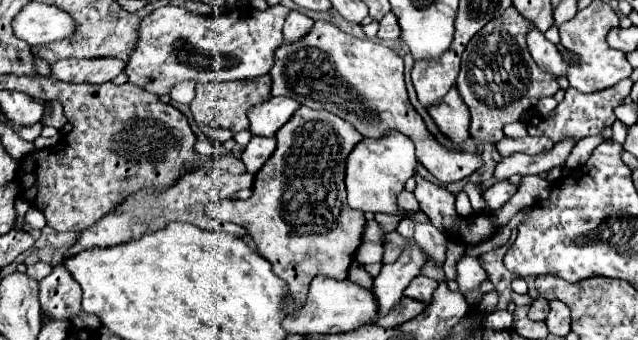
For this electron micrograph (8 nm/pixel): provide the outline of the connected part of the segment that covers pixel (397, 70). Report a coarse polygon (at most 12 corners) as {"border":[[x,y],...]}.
{"border":[[317,20],[275,50],[273,96],[395,128],[441,182],[481,166],[409,104],[403,60]]}

